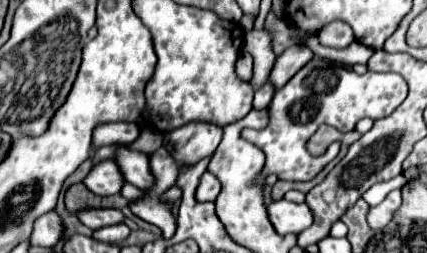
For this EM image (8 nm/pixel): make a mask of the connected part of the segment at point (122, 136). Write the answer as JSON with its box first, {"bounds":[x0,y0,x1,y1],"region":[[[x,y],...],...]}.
{"bounds":[93,123,139,149],"region":[[[99,123],[93,131],[93,147],[99,149],[113,143],[131,143],[137,135],[139,127],[135,127],[135,123]]]}

